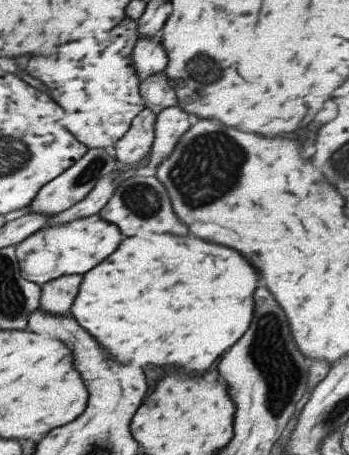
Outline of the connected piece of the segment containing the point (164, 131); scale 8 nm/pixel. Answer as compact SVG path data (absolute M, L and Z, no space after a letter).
M177 104L161 110L155 117L155 139L151 146L150 162L139 174L155 176L157 166L172 152L179 141L179 136L184 134L190 126L188 113Z

